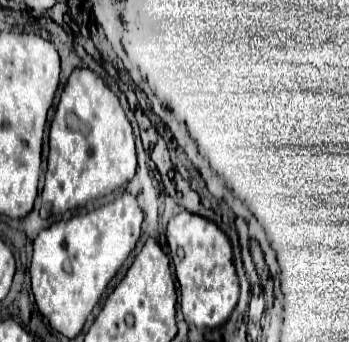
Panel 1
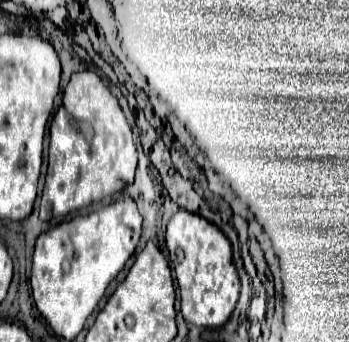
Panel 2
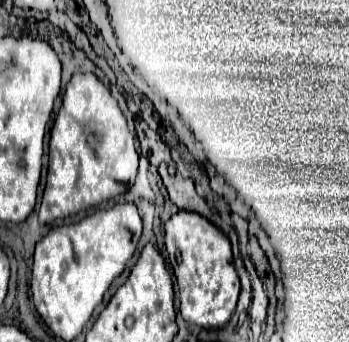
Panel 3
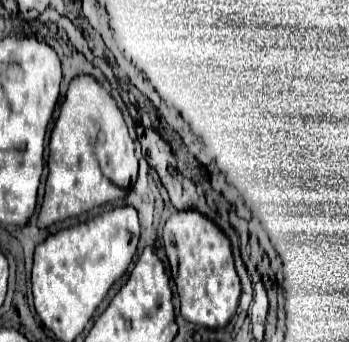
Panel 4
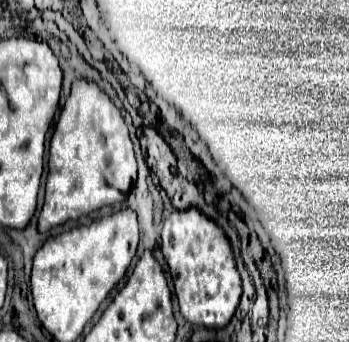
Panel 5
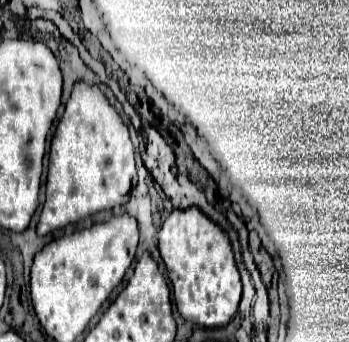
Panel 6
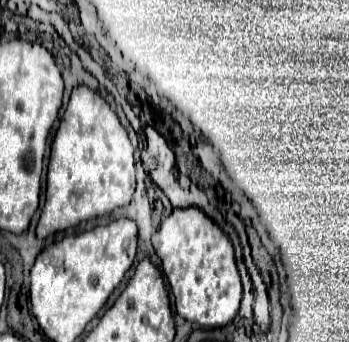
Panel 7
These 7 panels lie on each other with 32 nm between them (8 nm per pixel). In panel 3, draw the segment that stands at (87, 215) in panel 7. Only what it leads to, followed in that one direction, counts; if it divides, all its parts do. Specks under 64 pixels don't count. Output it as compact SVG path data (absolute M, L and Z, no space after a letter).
M74 74L50 132L50 164L38 214L40 222L50 224L124 194L134 182L136 170L134 138L118 102L94 74Z

